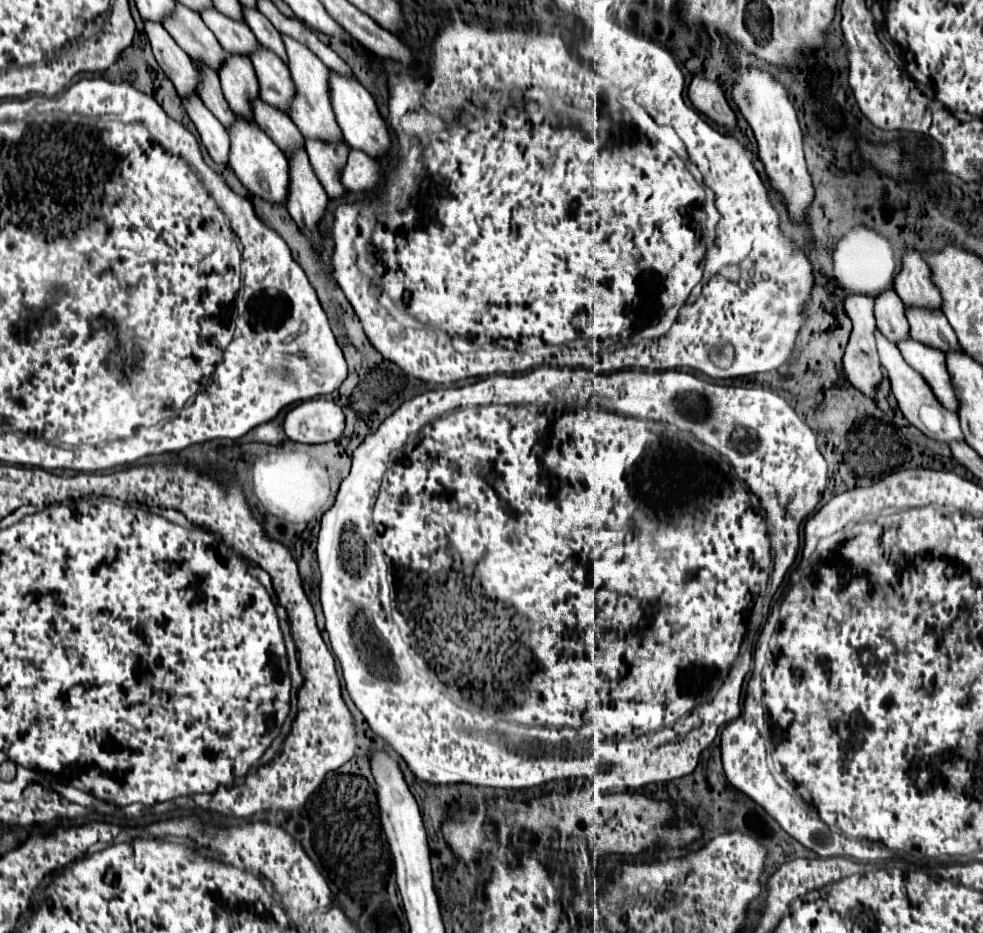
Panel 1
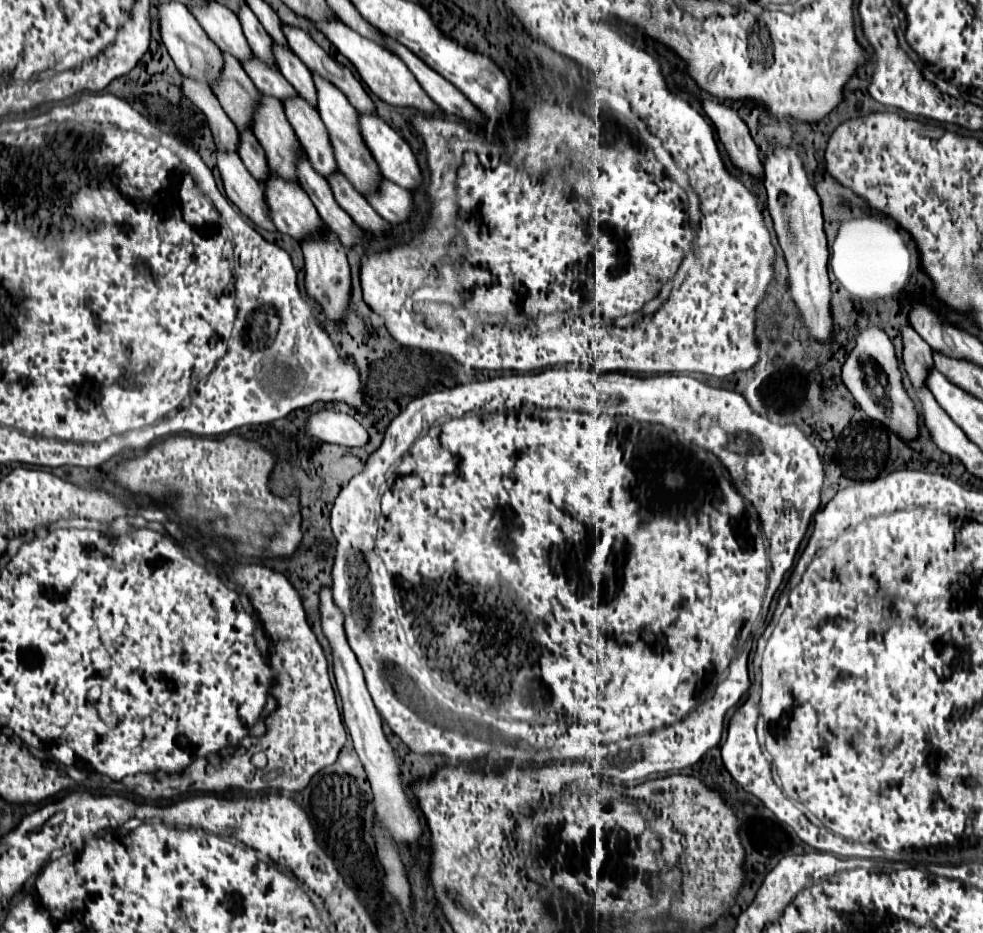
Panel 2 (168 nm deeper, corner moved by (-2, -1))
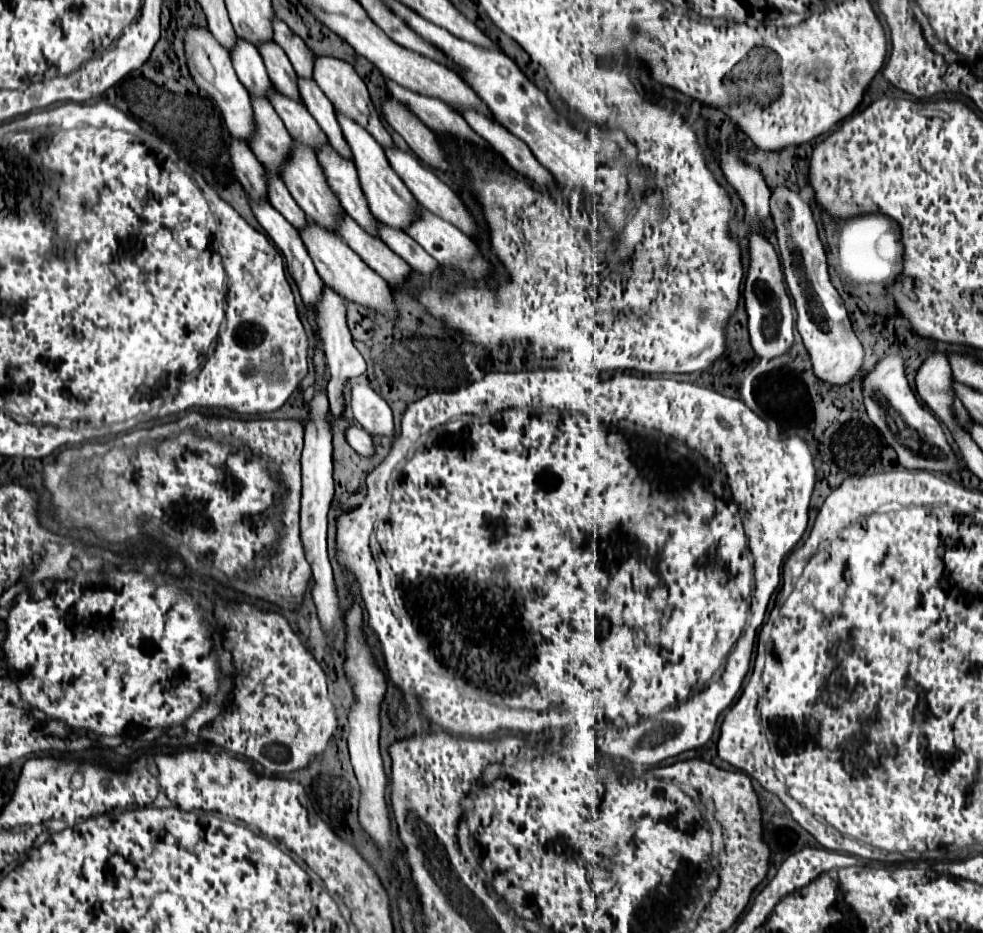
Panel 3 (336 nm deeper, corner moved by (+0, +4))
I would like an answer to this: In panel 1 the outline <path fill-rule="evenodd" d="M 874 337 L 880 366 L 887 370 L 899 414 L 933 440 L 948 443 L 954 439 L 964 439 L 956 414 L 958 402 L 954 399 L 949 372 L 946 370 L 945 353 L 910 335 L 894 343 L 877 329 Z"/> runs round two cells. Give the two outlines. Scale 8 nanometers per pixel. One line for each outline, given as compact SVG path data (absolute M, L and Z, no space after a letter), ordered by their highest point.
M878 329L874 337L876 339L880 366L887 370L887 377L890 380L891 390L896 399L895 404L899 407L899 414L902 414L912 426L915 426L915 428L921 430L925 436L933 440L948 443L954 439L964 439L958 421L958 414L945 408L945 406L939 402L925 378L905 362L901 352L897 349L896 343L888 340Z
M910 335L898 339L896 345L905 362L925 378L939 402L945 408L956 412L958 402L954 399L949 372L946 370L945 353Z

